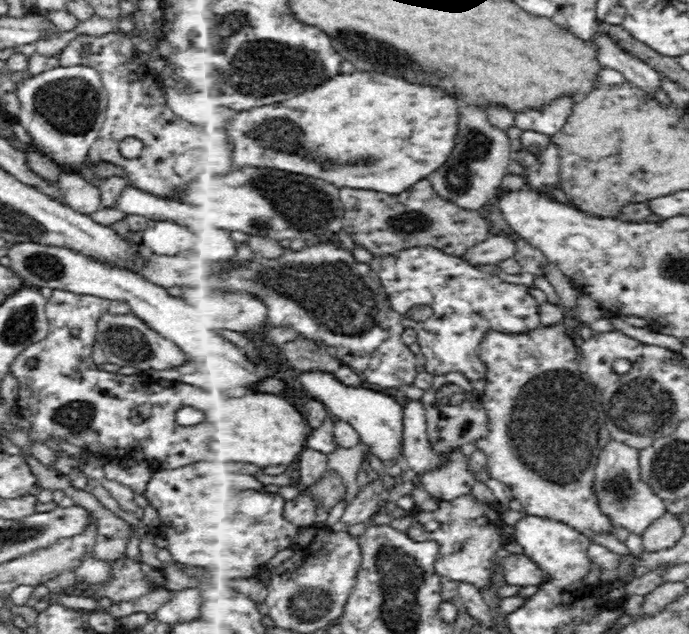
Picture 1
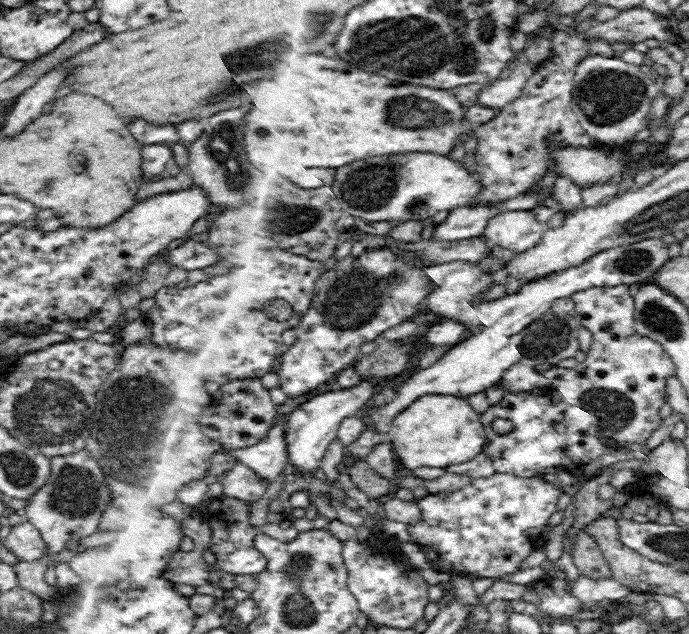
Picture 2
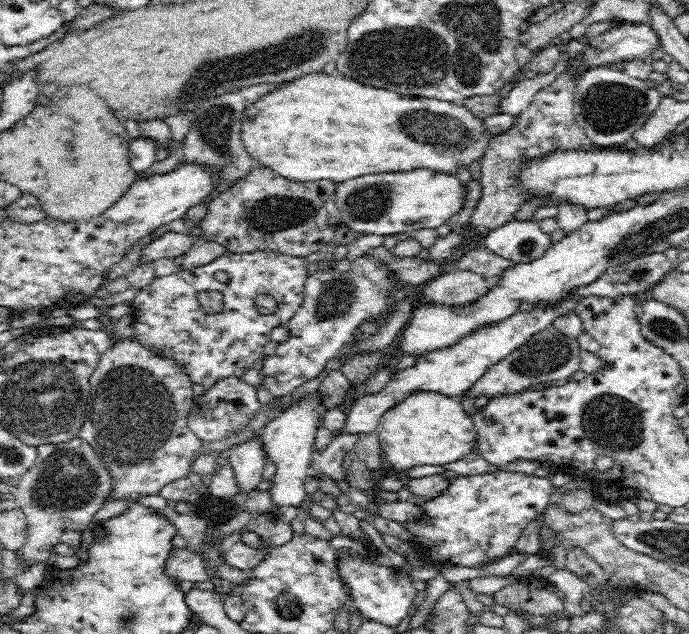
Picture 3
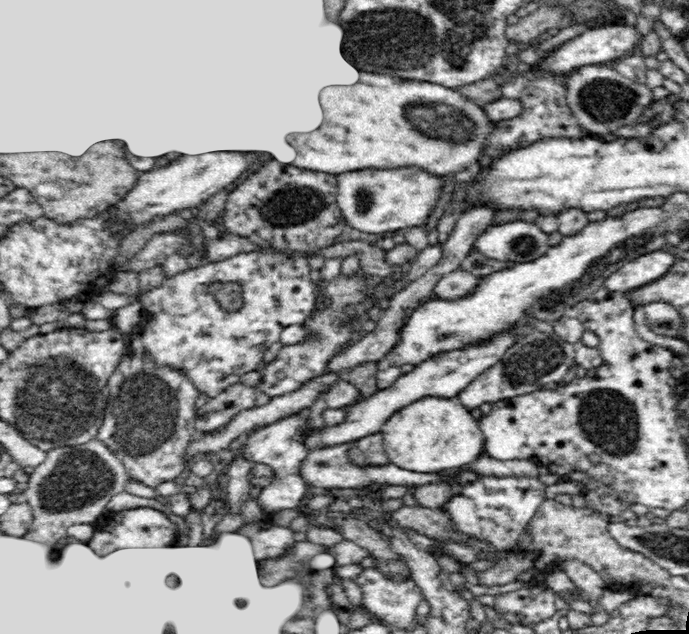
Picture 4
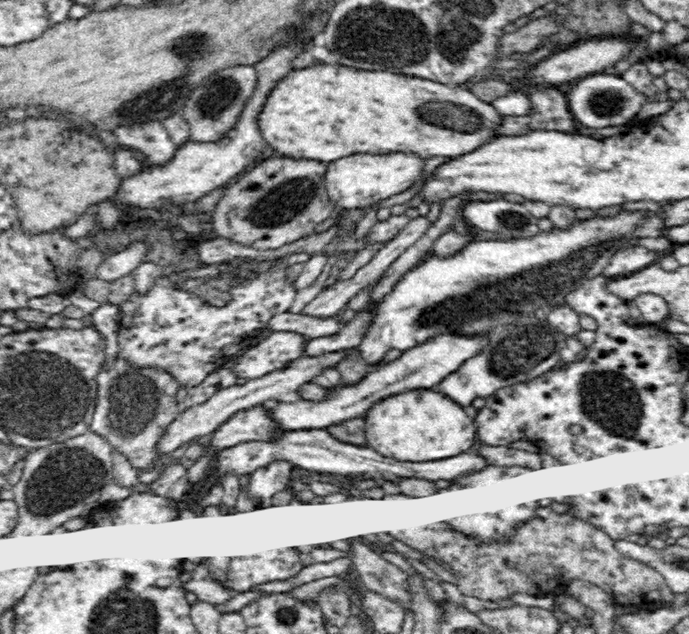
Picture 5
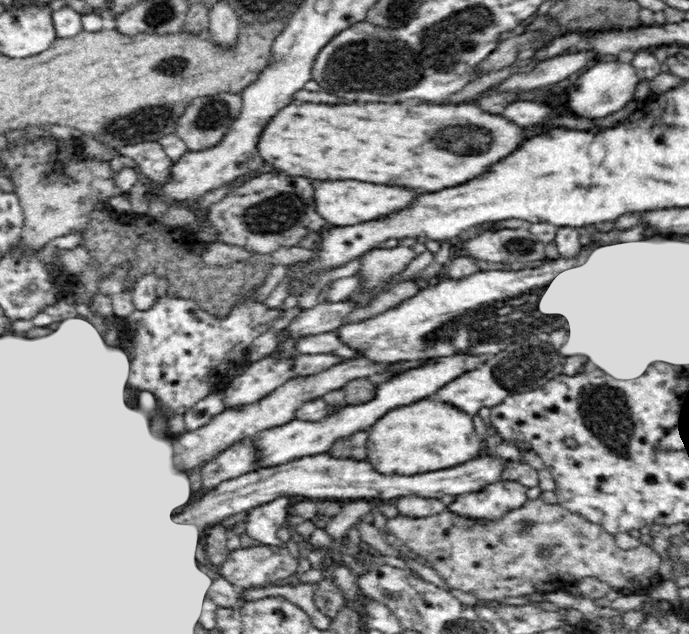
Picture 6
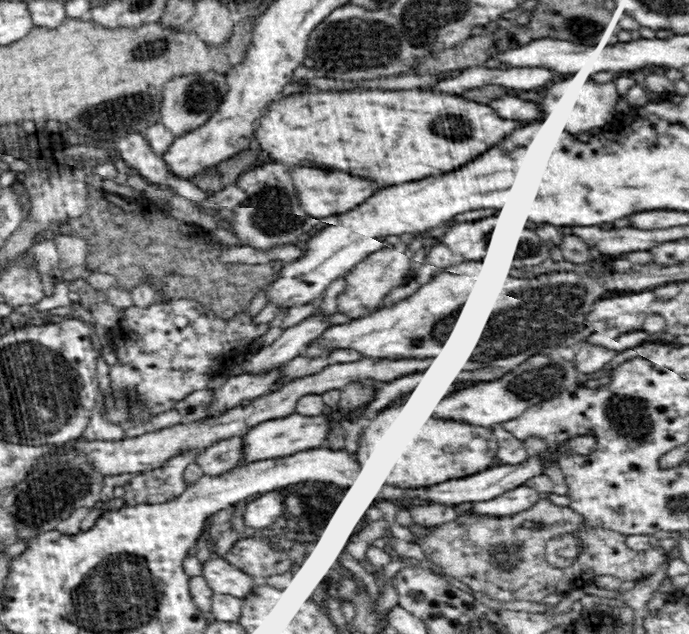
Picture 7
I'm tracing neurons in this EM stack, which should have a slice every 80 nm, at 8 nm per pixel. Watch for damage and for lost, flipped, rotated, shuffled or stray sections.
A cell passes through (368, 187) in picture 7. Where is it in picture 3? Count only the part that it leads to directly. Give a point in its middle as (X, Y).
(388, 204)

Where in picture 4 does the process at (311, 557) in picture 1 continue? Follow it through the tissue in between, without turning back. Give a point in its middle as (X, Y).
(394, 603)

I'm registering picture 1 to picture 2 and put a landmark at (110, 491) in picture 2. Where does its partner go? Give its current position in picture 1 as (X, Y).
(585, 485)

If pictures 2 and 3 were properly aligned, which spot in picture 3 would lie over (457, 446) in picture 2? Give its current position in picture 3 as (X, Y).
(447, 442)

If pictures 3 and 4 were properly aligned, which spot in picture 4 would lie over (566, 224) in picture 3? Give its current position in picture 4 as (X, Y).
(569, 222)

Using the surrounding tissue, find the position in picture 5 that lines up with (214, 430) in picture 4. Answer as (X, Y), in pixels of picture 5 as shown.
(204, 411)

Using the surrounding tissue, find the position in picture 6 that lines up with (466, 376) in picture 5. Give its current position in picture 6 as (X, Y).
(475, 383)

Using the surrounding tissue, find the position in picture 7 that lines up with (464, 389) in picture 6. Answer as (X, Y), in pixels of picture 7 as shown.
(477, 402)

